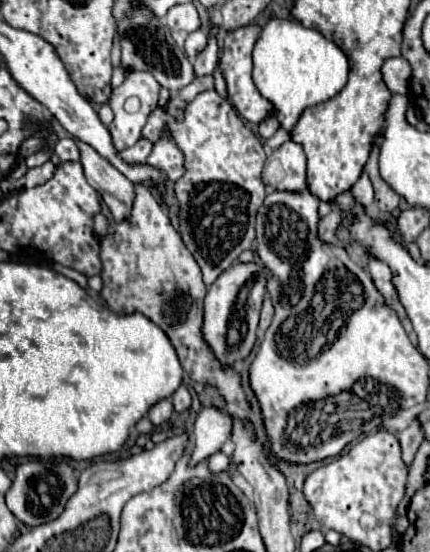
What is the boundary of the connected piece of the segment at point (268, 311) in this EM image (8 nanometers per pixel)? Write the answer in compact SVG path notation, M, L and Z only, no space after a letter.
M266 295L264 305L262 305L262 313L260 313L260 325L258 325L262 331L266 331L266 329L270 327L272 315L274 315L274 307L272 307L272 303L270 303L270 297Z

